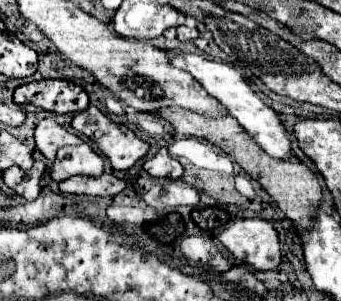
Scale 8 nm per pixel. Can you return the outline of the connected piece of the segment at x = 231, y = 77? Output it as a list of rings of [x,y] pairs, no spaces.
[[[169,51],[169,59],[177,69],[189,71],[203,85],[203,89],[211,97],[215,97],[229,111],[229,115],[233,115],[239,121],[239,125],[255,139],[255,143],[267,155],[277,157],[277,159],[289,159],[291,157],[291,141],[289,141],[289,135],[283,129],[277,113],[271,107],[267,107],[257,97],[255,91],[251,91],[251,87],[245,83],[245,79],[241,77],[241,73],[233,65],[219,63],[219,61],[213,61],[213,59],[205,59],[199,53],[175,53],[175,51]]]

